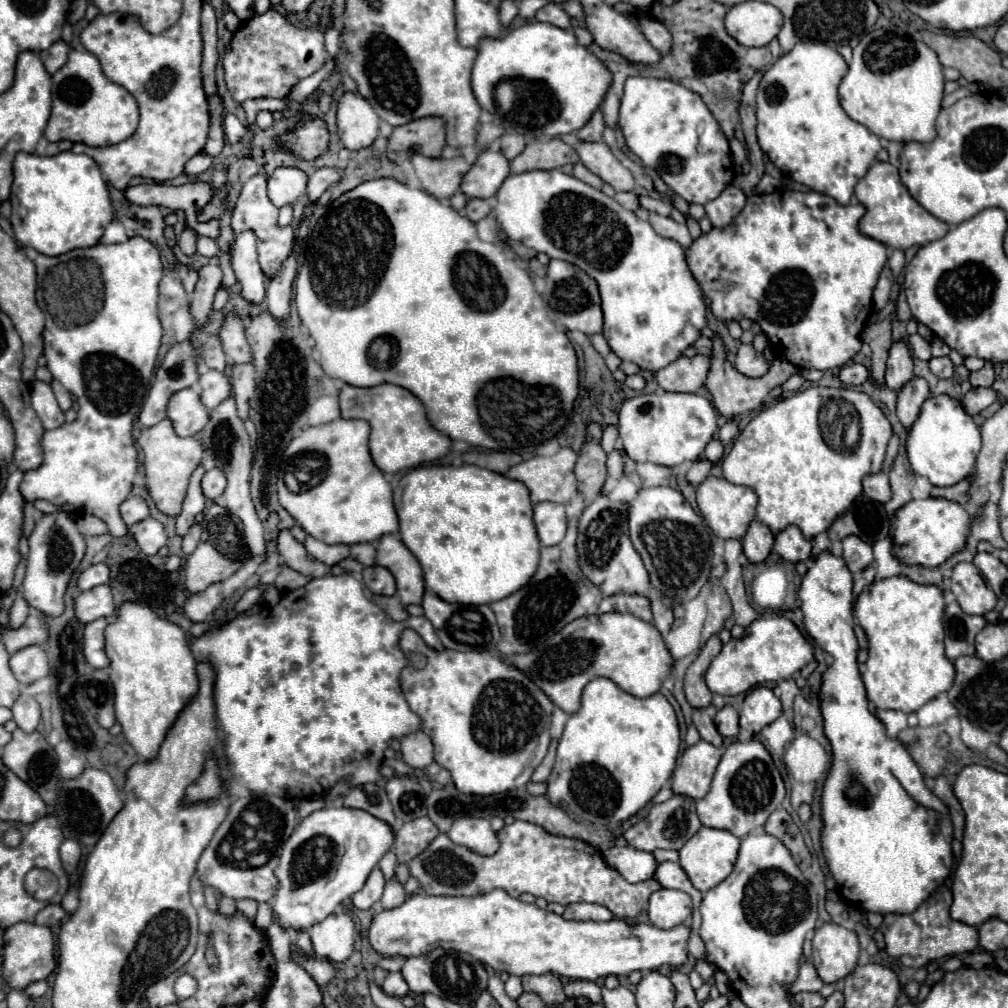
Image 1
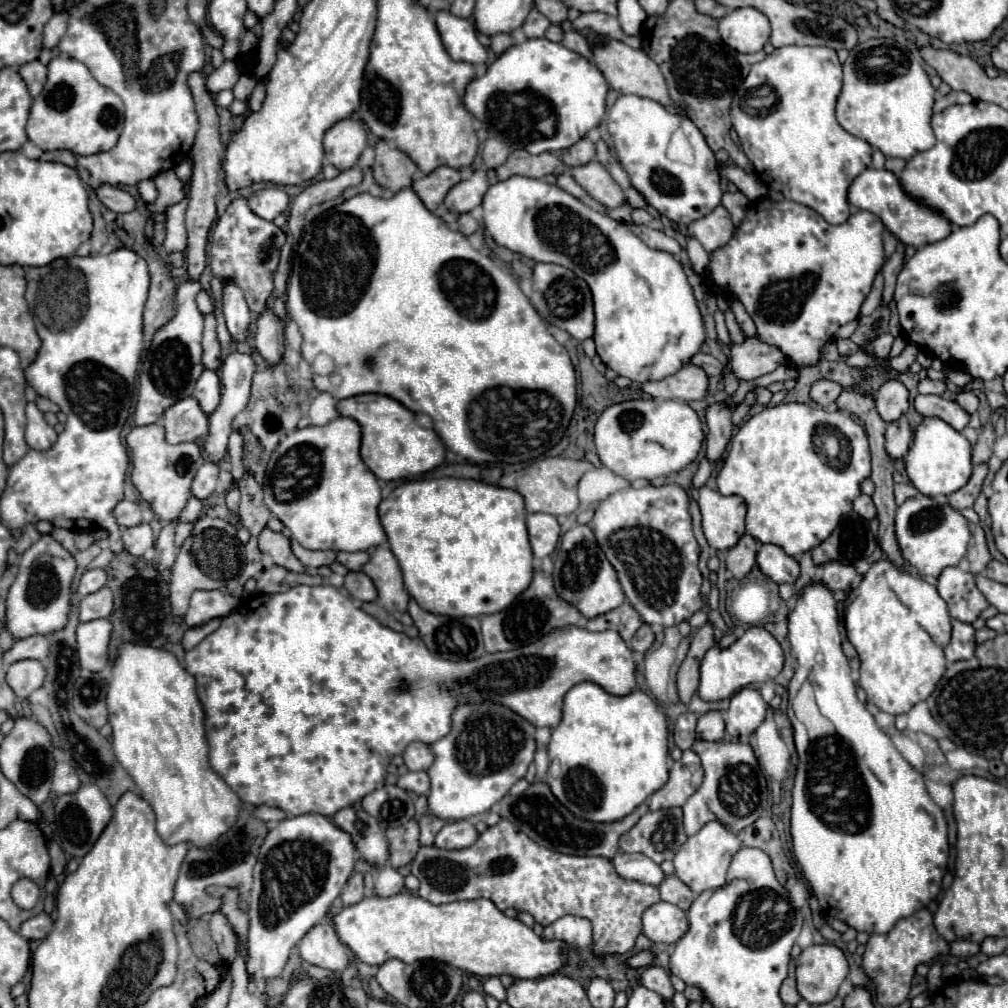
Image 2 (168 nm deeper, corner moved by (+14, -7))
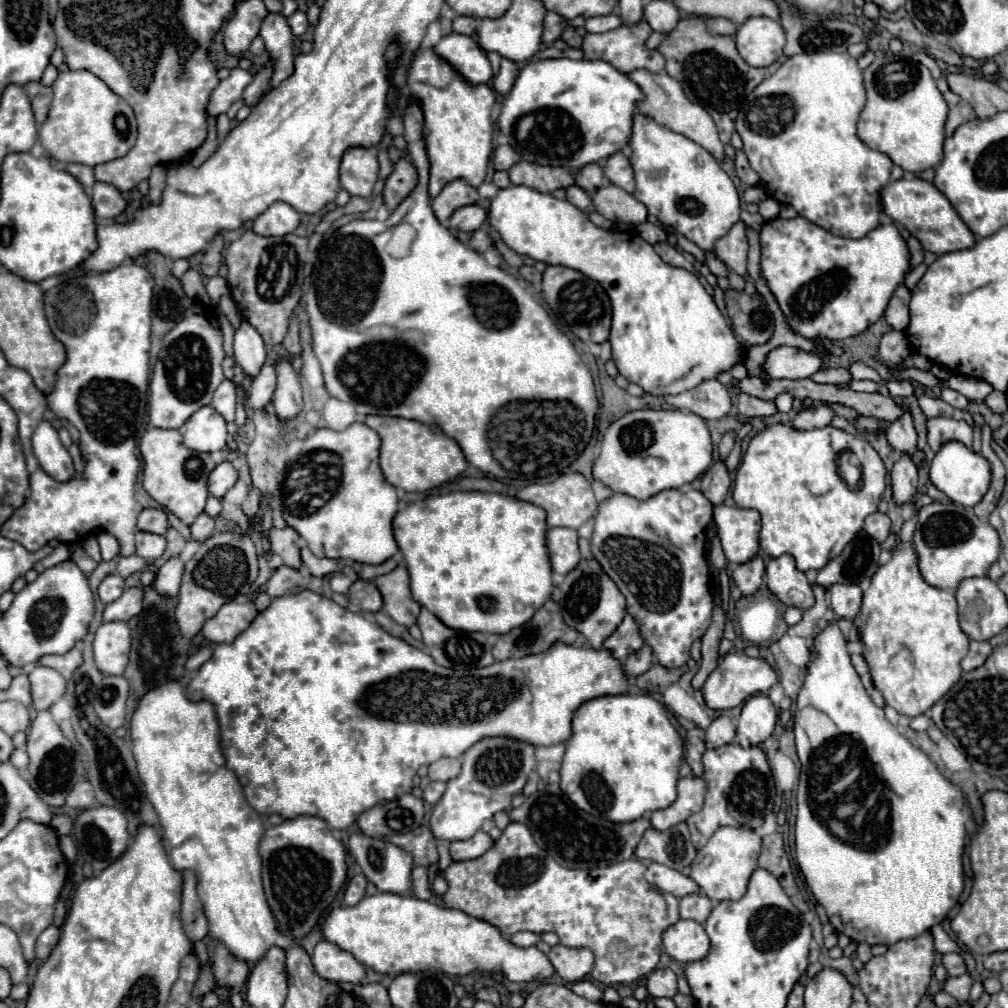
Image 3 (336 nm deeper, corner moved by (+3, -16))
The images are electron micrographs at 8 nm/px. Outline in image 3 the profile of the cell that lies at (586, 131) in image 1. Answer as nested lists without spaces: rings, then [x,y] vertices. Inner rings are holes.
[[[595,162],[583,166],[583,168],[577,172],[575,182],[577,182],[577,186],[585,188],[587,192],[593,192],[593,190],[597,190],[597,188],[601,188],[601,186],[605,184],[603,168],[601,168],[599,164],[595,164]]]

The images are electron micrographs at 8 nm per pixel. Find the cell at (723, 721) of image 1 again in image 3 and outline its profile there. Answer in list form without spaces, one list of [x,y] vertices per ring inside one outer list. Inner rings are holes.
[[[727,716],[715,718],[711,726],[705,730],[707,748],[719,748],[719,746],[731,744],[733,740],[735,740],[735,724]]]

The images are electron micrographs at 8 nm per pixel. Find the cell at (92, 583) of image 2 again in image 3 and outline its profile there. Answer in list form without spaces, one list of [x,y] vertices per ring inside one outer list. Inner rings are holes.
[[[109,574],[107,578],[101,580],[97,594],[103,604],[109,604],[109,602],[117,600],[123,594],[123,590],[125,590],[125,580],[119,574]]]

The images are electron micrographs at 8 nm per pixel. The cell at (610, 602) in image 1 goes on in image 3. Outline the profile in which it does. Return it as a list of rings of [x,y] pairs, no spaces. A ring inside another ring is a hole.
[[[625,616],[623,622],[617,626],[617,630],[603,642],[603,648],[613,650],[613,654],[619,660],[625,660],[627,656],[631,656],[633,652],[637,652],[643,646],[643,636],[641,630],[637,626],[637,622],[633,620],[633,616]]]

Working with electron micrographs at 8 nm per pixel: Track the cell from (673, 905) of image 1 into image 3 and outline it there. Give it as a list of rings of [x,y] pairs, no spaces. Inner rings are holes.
[[[679,920],[663,932],[663,948],[679,962],[693,962],[709,952],[709,938],[703,924],[695,920]]]

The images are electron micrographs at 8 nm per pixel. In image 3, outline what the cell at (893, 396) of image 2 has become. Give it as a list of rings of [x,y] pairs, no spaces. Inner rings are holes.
[[[905,410],[901,418],[893,420],[887,430],[887,440],[891,444],[891,448],[897,454],[913,454],[915,452],[915,444],[917,444],[917,432],[913,426],[913,416],[911,410]]]

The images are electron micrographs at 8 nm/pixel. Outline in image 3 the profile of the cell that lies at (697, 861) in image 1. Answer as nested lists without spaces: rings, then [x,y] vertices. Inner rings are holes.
[[[719,828],[709,842],[697,852],[689,878],[697,882],[701,892],[713,902],[721,900],[739,900],[745,894],[749,876],[757,868],[757,852],[761,850],[761,836],[755,830],[745,828]]]

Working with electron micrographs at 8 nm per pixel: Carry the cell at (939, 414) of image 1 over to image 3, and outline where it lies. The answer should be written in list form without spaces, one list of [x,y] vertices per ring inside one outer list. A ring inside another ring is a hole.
[[[951,440],[951,442],[945,442],[935,454],[935,458],[931,460],[929,480],[937,486],[937,490],[945,492],[953,502],[971,508],[985,496],[991,480],[991,470],[989,470],[989,462],[981,454],[969,450],[965,444],[957,440]]]

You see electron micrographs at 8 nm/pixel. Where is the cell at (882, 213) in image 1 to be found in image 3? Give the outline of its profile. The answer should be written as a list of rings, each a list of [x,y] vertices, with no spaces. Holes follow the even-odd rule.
[[[901,178],[897,182],[887,184],[879,196],[883,212],[905,230],[909,230],[923,246],[933,254],[945,254],[961,248],[971,248],[975,244],[975,236],[959,218],[951,202],[927,180],[921,178]]]

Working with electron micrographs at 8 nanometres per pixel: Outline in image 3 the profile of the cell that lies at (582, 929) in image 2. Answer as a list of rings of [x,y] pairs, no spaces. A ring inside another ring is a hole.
[[[557,944],[547,956],[555,966],[557,974],[567,982],[581,980],[593,970],[595,964],[595,954],[589,948],[567,948]]]

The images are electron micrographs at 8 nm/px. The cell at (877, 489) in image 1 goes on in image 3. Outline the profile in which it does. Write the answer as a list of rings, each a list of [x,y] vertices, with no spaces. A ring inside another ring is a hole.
[[[881,512],[869,514],[865,518],[863,530],[869,532],[869,536],[873,536],[877,542],[883,542],[889,536],[889,516],[887,514],[881,514]]]

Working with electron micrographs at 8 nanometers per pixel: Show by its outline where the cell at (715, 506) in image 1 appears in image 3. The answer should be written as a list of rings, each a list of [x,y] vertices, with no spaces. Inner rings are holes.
[[[719,504],[713,506],[713,518],[723,552],[729,562],[743,564],[759,552],[761,516],[757,510]]]

